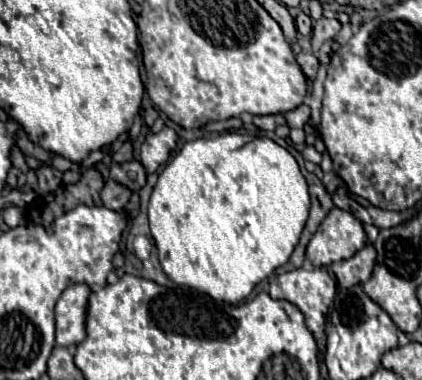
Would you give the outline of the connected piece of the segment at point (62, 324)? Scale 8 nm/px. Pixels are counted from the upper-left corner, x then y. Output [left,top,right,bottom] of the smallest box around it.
[56,283,90,347]

